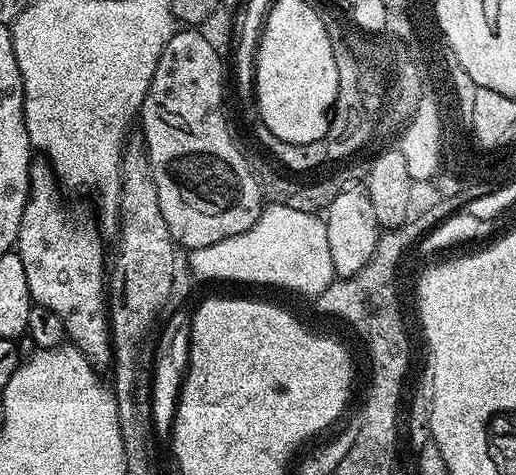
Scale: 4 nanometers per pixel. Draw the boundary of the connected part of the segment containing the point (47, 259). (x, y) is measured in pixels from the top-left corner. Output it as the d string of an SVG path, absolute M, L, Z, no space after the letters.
M35 159L30 166L30 197L24 206L24 218L20 218L16 251L20 262L24 262L31 301L40 306L48 306L48 310L53 310L58 315L60 322L64 322L69 343L76 345L90 359L91 364L109 365L112 360L112 337L108 311L108 256L105 256L102 244L93 231L93 222L77 220L62 205L61 194L63 195L54 169L45 159Z

